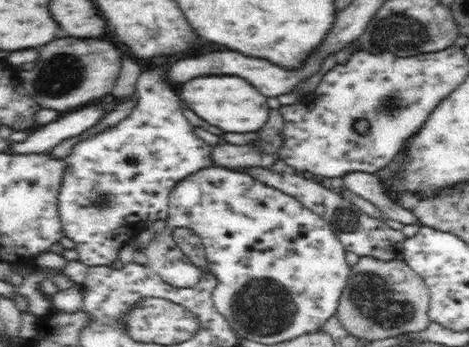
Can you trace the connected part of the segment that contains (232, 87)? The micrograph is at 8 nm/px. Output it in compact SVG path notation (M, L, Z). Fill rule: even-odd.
M224 75L224 77L198 77L194 81L186 83L184 99L194 105L194 111L198 111L200 117L204 117L210 125L216 125L228 133L252 133L264 127L268 119L268 103L266 97L254 89L248 81Z

